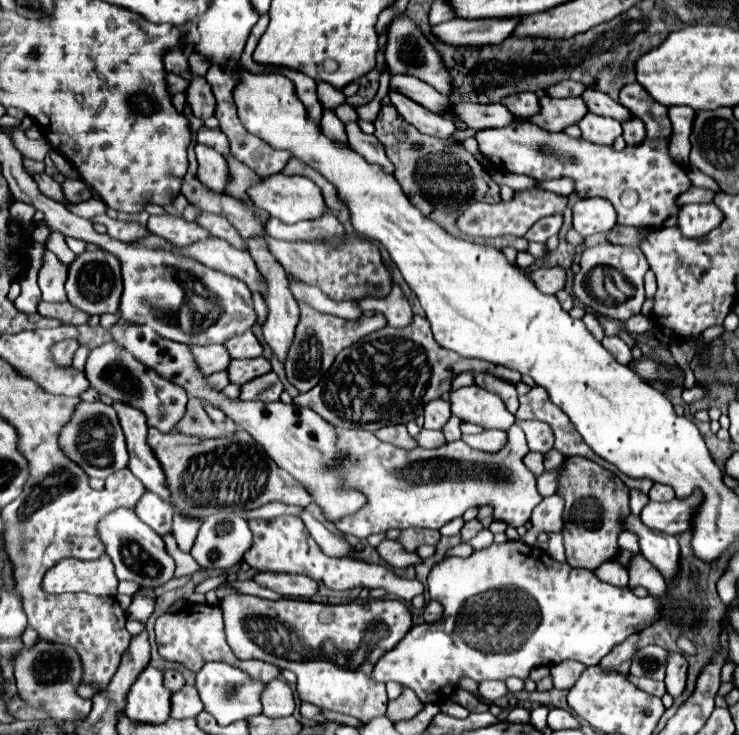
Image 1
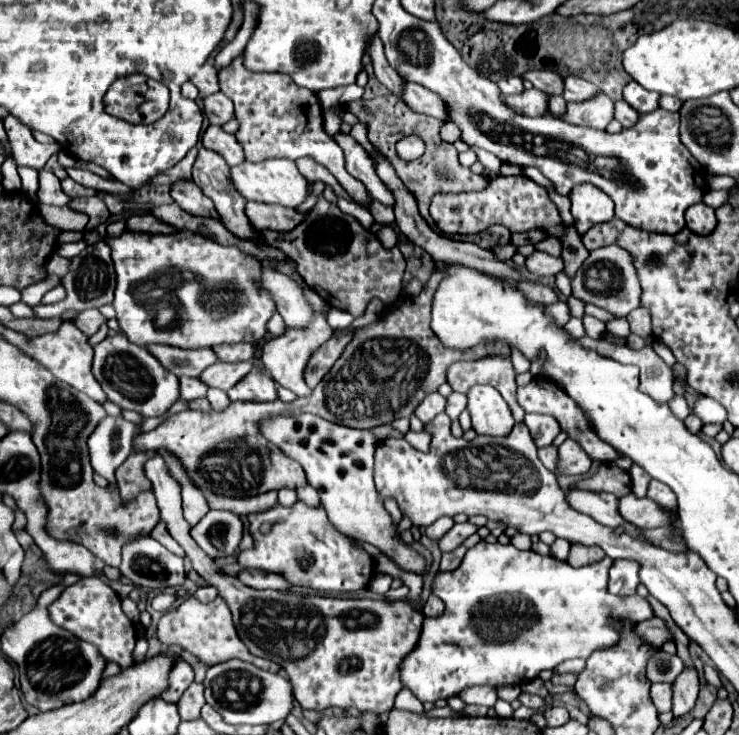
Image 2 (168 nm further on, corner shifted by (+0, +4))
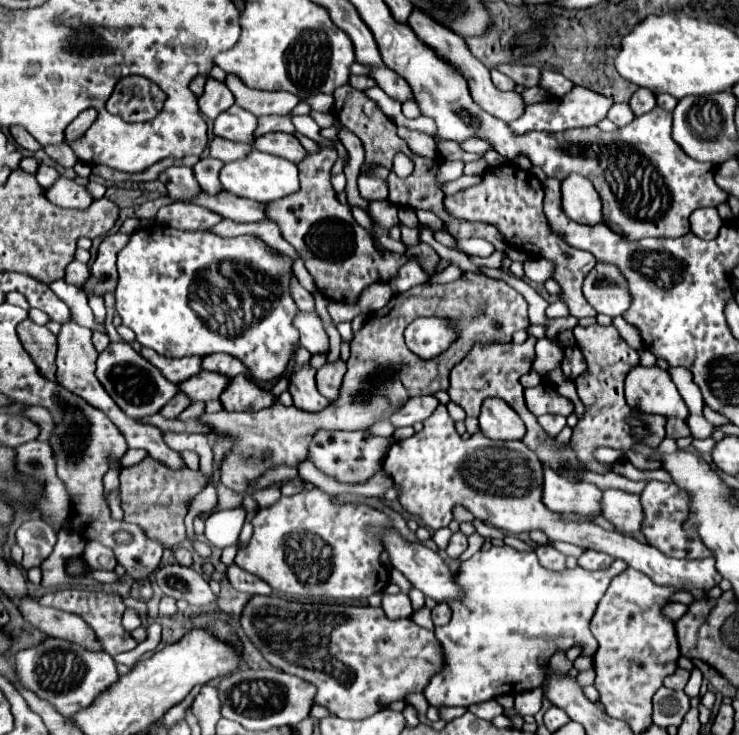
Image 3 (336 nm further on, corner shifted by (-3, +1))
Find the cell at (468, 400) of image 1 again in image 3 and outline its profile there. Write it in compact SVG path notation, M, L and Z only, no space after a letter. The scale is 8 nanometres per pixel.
M486 399L480 413L480 431L490 439L500 441L514 441L522 439L526 427L518 413L508 407L502 399Z

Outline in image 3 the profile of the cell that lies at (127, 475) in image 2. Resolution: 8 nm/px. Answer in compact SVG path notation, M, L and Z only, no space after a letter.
M144 457L140 463L120 471L120 507L124 511L124 521L142 527L146 537L162 543L164 549L172 549L184 541L188 505L206 485L208 481L200 469L170 469L156 459Z

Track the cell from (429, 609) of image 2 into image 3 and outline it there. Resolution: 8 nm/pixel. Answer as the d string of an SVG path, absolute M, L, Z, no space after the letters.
M438 603L434 609L432 609L432 621L434 625L446 625L452 617L452 611L446 603Z

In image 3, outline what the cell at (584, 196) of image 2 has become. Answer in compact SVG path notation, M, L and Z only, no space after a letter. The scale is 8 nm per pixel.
M570 173L562 181L562 211L576 223L592 225L602 221L600 195L584 175Z

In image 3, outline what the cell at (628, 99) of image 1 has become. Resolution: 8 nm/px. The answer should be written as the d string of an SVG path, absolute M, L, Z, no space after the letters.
M638 89L638 91L630 97L628 105L630 105L632 113L634 113L636 117L640 117L640 115L644 115L644 113L648 113L648 111L652 111L652 109L656 107L656 97L654 97L654 93L650 93L650 91L646 91L646 89Z

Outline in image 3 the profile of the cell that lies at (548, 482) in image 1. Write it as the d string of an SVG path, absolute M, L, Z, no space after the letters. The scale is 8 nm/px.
M576 325L572 329L574 333L574 339L576 339L576 345L580 347L582 355L584 355L584 361L586 361L586 371L582 375L576 377L576 387L578 387L578 397L584 405L584 417L578 419L576 427L574 427L574 435L572 435L572 441L574 443L574 449L578 451L578 459L582 459L582 463L586 463L586 469L588 471L600 471L600 473L606 473L610 471L610 465L606 463L600 463L596 457L594 457L594 451L598 447L610 447L610 449L618 449L624 453L624 457L638 469L658 469L660 467L660 461L658 459L652 459L652 457L646 457L646 455L640 455L640 453L634 453L634 445L646 445L646 447L652 447L656 449L662 439L666 437L666 431L664 431L664 423L666 419L664 417L654 417L654 415L638 415L650 429L650 435L646 435L646 439L636 439L628 421L630 417L634 415L632 407L626 403L624 396L624 381L626 375L630 373L630 369L634 369L636 365L640 365L640 355L636 349L632 349L618 333L618 329L614 325L588 325L588 327L580 327Z

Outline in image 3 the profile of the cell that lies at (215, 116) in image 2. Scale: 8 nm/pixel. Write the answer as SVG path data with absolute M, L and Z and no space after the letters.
M234 105L226 115L218 115L214 121L214 135L238 143L254 143L256 127L258 119L250 111Z

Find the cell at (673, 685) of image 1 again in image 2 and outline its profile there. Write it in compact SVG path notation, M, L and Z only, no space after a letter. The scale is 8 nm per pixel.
M683 668L683 672L673 680L671 686L673 686L673 714L683 716L693 708L697 700L699 680L695 668Z

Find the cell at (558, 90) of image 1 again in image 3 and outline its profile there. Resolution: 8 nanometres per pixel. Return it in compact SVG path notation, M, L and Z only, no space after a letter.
M502 63L502 65L496 65L496 69L504 75L508 75L514 83L520 83L524 87L536 87L536 83L538 83L538 67Z

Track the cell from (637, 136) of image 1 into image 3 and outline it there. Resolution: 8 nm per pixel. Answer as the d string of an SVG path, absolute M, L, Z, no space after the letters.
M614 103L608 111L608 119L616 125L616 127L626 127L632 119L634 119L634 113L630 111L630 107L626 103Z

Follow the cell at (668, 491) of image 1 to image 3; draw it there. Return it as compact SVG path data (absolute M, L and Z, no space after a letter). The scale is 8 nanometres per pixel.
M650 481L644 491L640 493L640 503L642 503L642 511L644 511L644 519L642 519L642 533L646 537L646 541L652 547L658 547L658 551L662 551L666 557L674 557L674 559L706 559L712 557L710 549L702 543L700 535L696 531L684 531L684 523L690 515L690 495L686 495L686 491L682 491L678 485L668 485L662 481Z

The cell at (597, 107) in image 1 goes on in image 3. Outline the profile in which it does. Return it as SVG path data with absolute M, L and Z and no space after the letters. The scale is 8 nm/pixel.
M542 71L540 73L540 81L538 81L538 87L548 91L554 97L566 95L566 91L570 91L572 85L574 83L570 79L566 79L562 73L554 73L554 71Z

